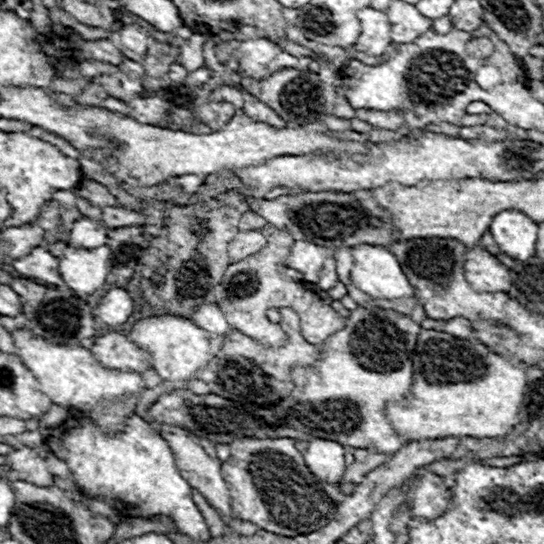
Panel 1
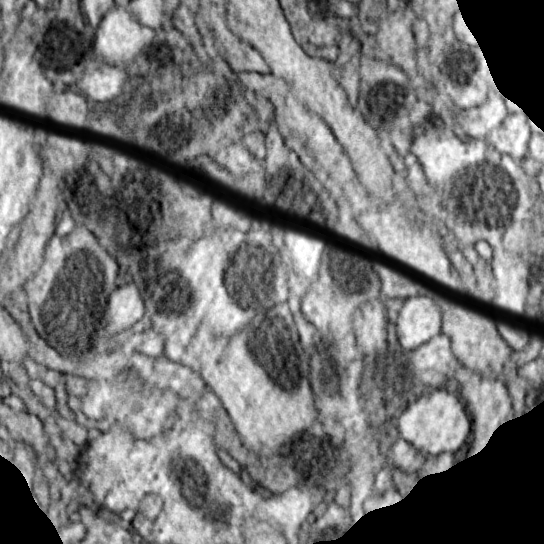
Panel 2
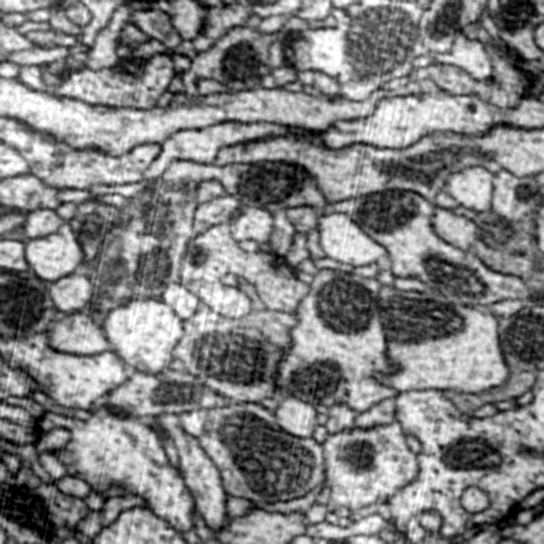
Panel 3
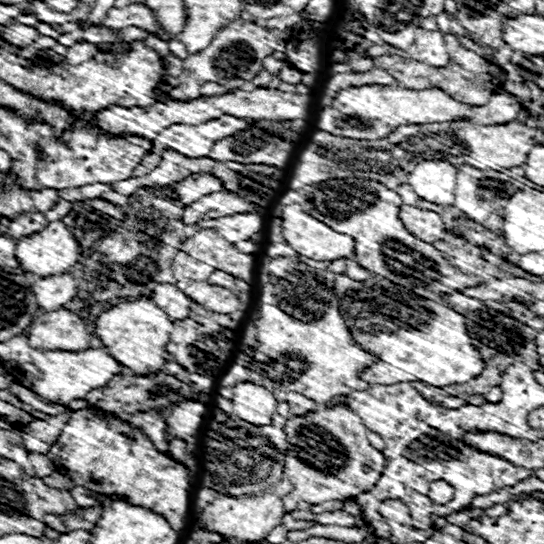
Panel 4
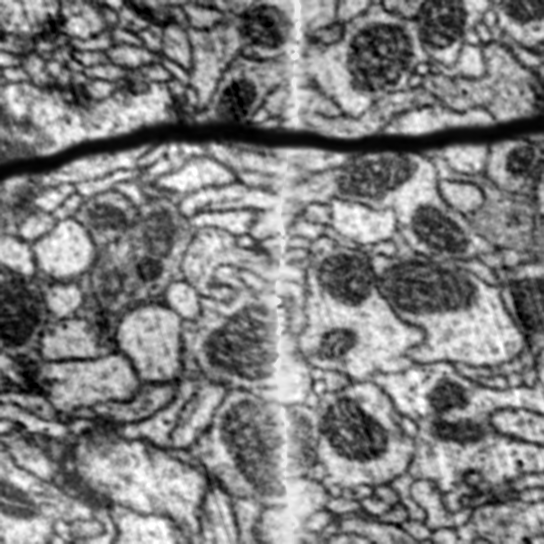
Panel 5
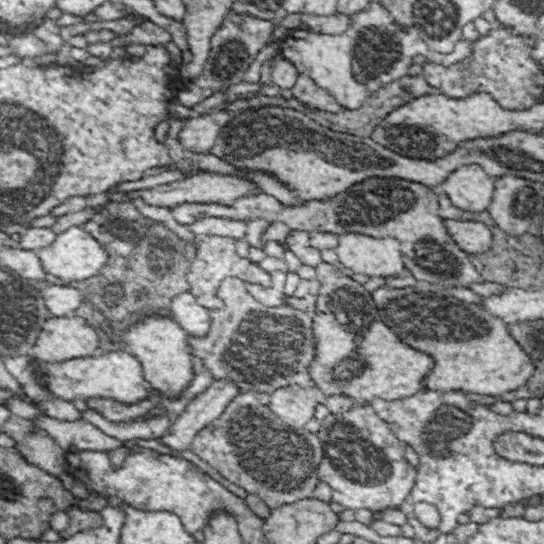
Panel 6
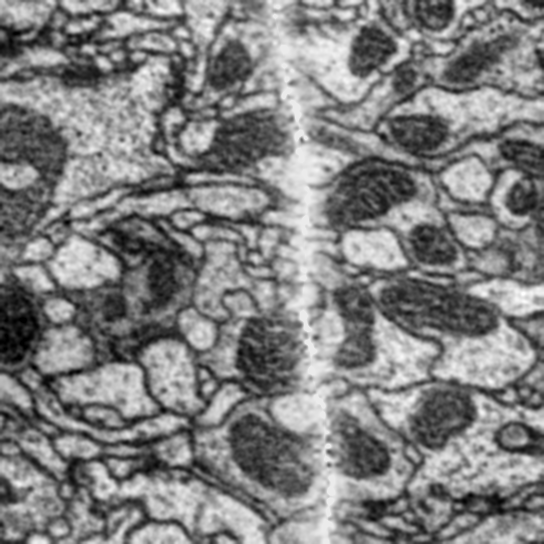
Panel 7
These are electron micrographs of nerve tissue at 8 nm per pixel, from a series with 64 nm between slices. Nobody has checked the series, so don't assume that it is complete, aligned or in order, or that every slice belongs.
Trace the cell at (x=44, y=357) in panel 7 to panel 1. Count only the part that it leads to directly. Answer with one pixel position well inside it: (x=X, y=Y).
(x=114, y=351)

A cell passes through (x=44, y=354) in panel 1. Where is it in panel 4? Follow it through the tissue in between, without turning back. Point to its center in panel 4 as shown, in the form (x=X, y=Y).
(x=58, y=377)

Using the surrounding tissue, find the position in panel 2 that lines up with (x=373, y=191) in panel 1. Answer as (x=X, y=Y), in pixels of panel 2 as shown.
(x=353, y=222)

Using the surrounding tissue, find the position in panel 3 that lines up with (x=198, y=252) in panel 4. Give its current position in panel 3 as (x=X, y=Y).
(x=206, y=255)

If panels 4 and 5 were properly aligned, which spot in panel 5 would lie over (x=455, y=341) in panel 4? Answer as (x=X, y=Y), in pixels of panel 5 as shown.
(x=488, y=318)

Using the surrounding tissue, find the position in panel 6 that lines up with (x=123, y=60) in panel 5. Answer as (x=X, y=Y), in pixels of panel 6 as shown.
(x=120, y=31)

